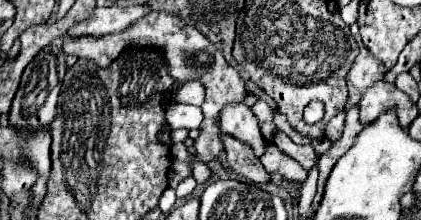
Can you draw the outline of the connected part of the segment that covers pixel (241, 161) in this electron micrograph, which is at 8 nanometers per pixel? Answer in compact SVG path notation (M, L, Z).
M222 134L222 142L226 146L226 160L236 174L248 178L250 182L268 182L268 172L264 170L260 160L254 158L250 146L246 148L246 144L236 144L232 136L224 136L224 134Z

